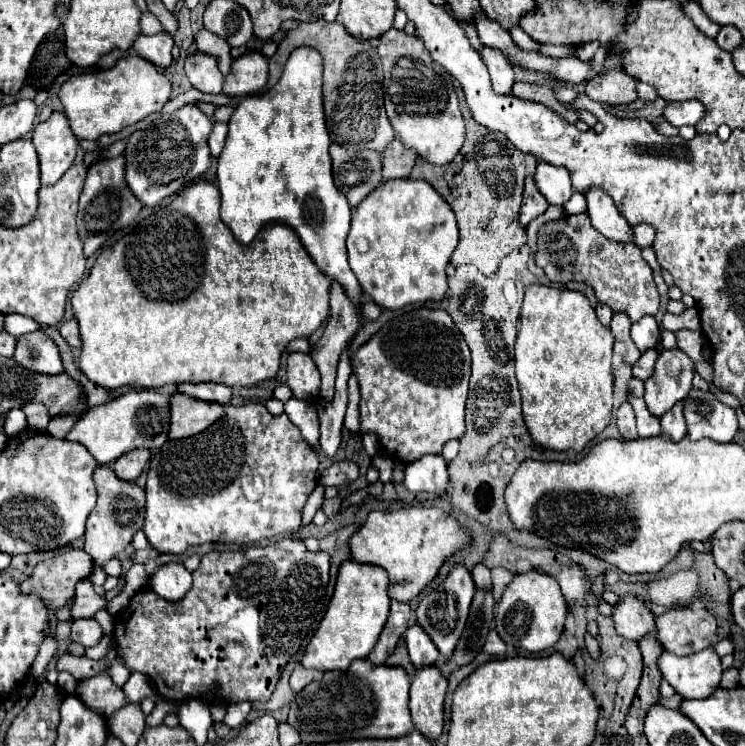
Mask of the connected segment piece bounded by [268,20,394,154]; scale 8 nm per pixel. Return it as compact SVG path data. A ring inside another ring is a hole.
M302 22L298 28L286 34L286 38L278 44L276 54L270 58L270 86L278 82L290 52L298 46L312 46L324 58L324 112L332 142L342 144L342 140L360 140L364 148L382 154L384 148L394 140L394 132L384 112L384 74L380 56L372 42L352 38L340 22Z

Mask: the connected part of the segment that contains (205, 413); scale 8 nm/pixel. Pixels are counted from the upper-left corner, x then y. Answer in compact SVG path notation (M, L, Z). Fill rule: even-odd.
M186 394L170 396L170 440L188 438L206 430L212 422L216 422L224 414L222 404L202 402L190 398Z

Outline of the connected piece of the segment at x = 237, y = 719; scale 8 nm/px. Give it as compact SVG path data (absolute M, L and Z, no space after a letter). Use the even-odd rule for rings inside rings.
M236 702L236 704L228 704L226 708L226 716L224 716L224 724L228 724L230 728L240 728L246 722L248 712L252 710L250 702Z

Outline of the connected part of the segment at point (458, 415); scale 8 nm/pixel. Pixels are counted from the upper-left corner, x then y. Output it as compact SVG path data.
M416 308L410 312L404 312L402 316L390 320L388 324L384 324L384 328L380 332L376 332L354 356L352 356L352 374L358 378L360 384L360 436L372 432L378 438L378 450L384 456L390 456L394 460L400 460L402 464L410 464L414 460L418 460L420 456L426 454L440 454L444 444L448 440L456 440L462 438L466 432L464 426L464 404L466 404L466 396L468 396L468 378L470 378L470 350L462 338L462 334L458 332L456 324L452 322L450 314L446 310L432 310L432 308Z

